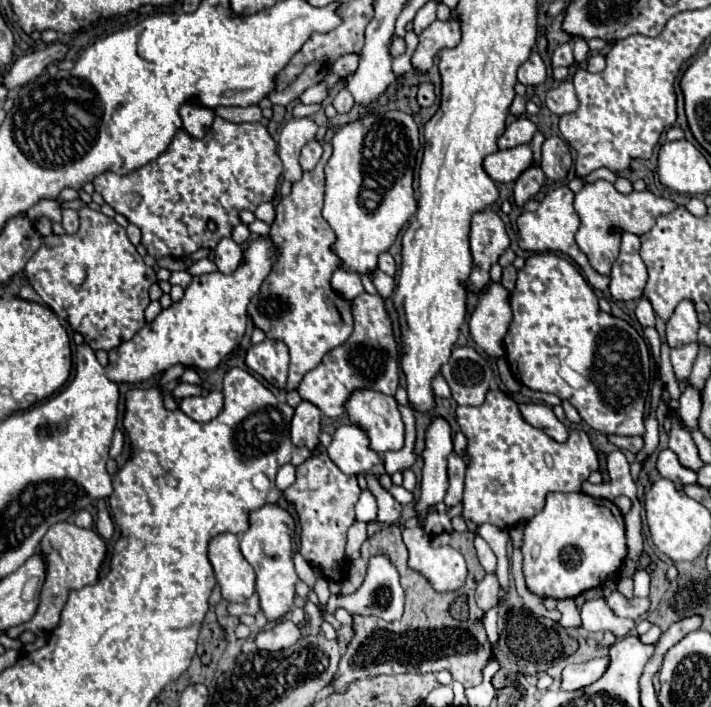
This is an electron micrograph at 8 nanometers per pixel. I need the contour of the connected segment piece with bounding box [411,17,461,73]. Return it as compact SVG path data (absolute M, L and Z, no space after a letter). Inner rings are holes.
M459 17L449 21L433 21L421 35L419 45L411 57L411 65L417 73L427 73L433 65L435 55L445 47L455 47L461 39Z

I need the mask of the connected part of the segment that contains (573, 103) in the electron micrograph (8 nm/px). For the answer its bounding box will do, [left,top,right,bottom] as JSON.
[545,79,577,115]

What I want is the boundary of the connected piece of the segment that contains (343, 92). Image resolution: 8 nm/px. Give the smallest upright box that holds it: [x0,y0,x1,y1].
[333,87,353,113]

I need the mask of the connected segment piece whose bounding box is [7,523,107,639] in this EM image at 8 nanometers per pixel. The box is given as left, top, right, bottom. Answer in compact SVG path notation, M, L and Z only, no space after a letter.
M57 523L57 525L53 525L47 531L47 535L43 537L39 551L41 551L41 555L45 555L45 561L49 563L47 579L45 579L45 585L41 589L41 603L39 603L37 615L31 621L27 621L23 625L17 625L17 627L11 627L7 631L7 635L13 637L13 639L19 637L23 631L31 631L35 635L53 631L59 623L61 611L63 611L65 601L69 597L69 591L97 583L99 569L101 569L101 565L107 557L107 545L101 539L101 535L95 533L93 529L81 529L75 523Z

